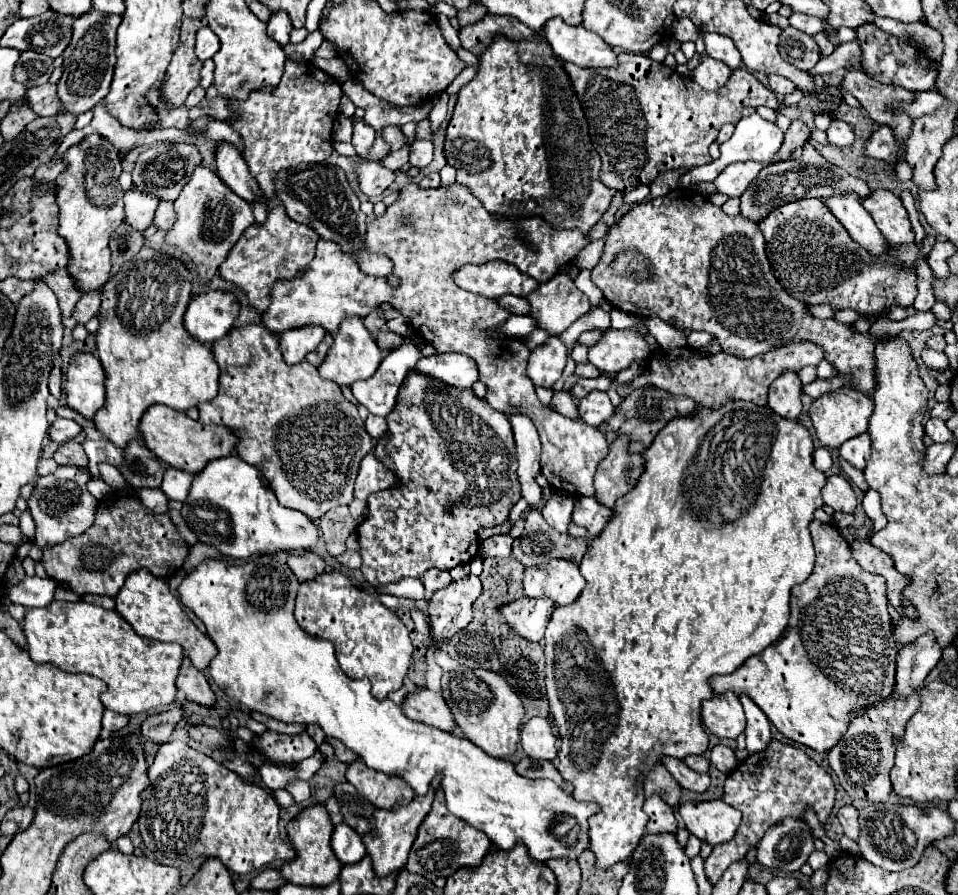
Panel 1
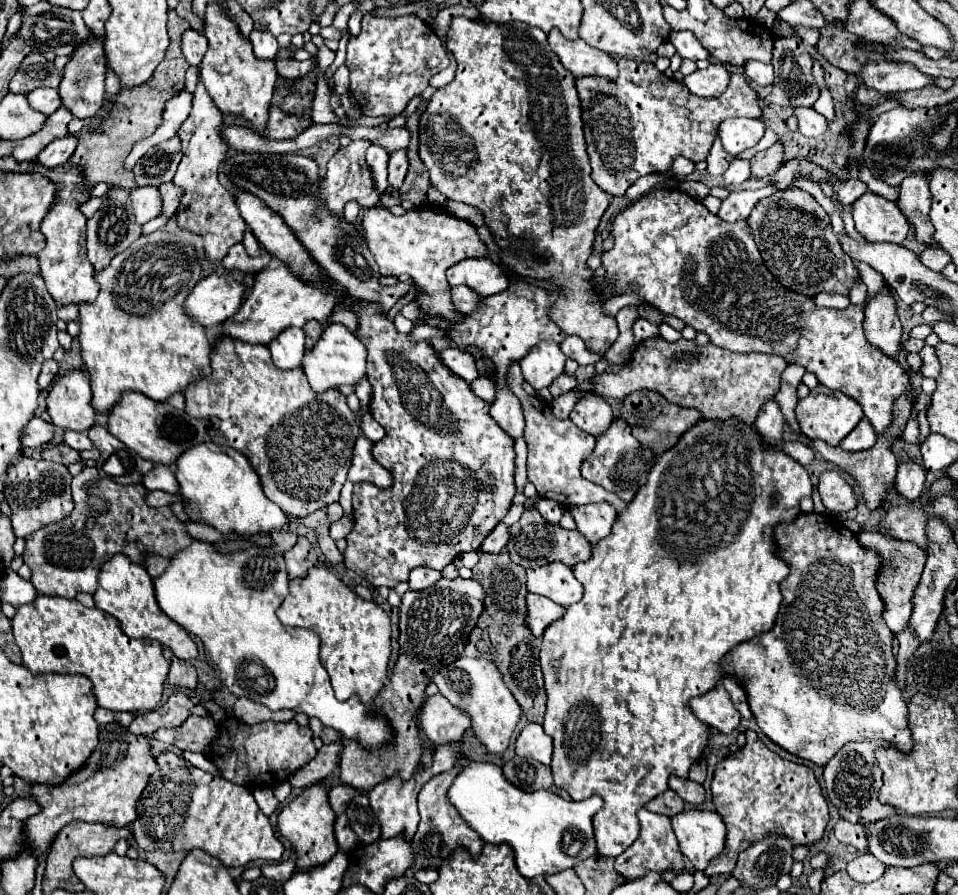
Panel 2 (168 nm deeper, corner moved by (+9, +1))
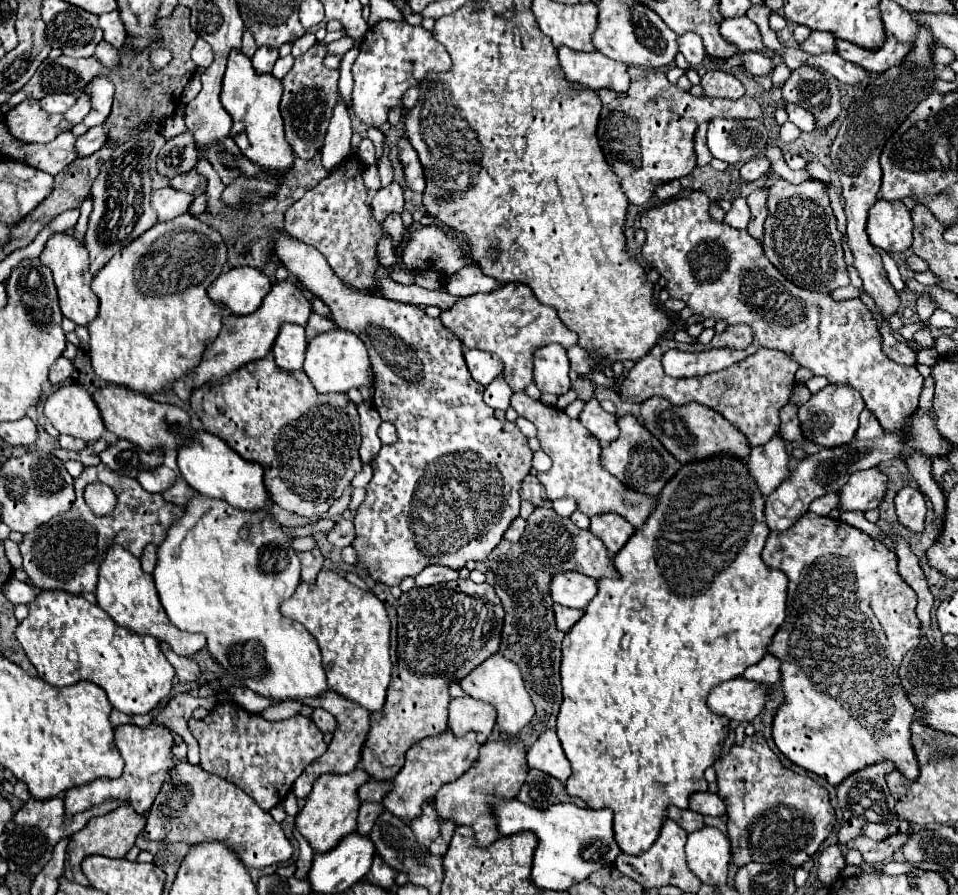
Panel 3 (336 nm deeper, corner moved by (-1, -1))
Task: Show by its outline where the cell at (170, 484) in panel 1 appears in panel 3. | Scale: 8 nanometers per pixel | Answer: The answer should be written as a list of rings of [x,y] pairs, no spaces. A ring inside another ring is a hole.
[[[159,465],[159,469],[139,473],[137,481],[139,481],[139,485],[143,485],[145,491],[161,493],[161,491],[165,491],[167,487],[171,487],[175,483],[175,471],[171,471],[165,465]]]

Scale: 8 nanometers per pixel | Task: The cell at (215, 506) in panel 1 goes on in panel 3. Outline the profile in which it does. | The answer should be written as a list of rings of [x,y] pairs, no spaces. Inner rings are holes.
[[[197,431],[191,437],[191,443],[183,445],[177,451],[177,465],[183,479],[201,495],[225,499],[237,509],[263,509],[269,501],[267,489],[263,487],[263,469],[259,463],[245,461],[237,455],[223,439],[207,431]]]

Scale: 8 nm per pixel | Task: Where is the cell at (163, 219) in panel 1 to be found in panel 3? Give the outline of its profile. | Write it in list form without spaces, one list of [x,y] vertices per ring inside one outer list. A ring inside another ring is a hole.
[[[191,169],[179,177],[173,177],[171,179],[171,187],[179,189],[179,191],[187,191],[191,193],[193,197],[205,193],[205,187],[207,187],[207,179],[197,171],[197,169]]]

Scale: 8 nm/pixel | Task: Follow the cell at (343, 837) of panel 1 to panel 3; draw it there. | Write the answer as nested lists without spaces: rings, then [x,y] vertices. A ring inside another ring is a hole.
[[[363,803],[359,809],[359,825],[357,825],[357,833],[361,835],[369,835],[371,825],[375,825],[375,817],[379,817],[379,813],[385,811],[383,803]]]

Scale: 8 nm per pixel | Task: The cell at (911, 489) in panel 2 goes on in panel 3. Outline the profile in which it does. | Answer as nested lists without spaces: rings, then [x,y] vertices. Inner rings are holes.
[[[903,487],[895,497],[897,523],[909,529],[911,533],[921,535],[925,531],[925,497],[921,491]]]

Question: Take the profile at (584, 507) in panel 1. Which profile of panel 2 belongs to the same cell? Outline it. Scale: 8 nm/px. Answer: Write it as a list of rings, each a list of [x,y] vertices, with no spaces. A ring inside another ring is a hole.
[[[591,503],[581,507],[569,507],[567,509],[571,517],[577,523],[577,531],[583,533],[589,543],[597,543],[599,539],[607,537],[611,533],[611,527],[617,519],[617,511],[609,503]]]

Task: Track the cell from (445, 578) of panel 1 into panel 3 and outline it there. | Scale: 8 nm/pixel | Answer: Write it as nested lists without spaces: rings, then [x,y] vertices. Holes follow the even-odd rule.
[[[429,565],[415,577],[415,583],[419,587],[427,587],[427,585],[443,583],[443,581],[453,581],[453,579],[459,579],[459,573],[455,569],[443,567],[443,565]]]

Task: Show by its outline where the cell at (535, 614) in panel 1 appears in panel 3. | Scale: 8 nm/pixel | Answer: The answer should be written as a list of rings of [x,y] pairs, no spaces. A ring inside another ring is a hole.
[[[555,605],[553,609],[555,609],[557,627],[565,633],[579,621],[579,617],[583,617],[583,611],[579,611],[579,609],[569,609],[569,607],[561,607],[561,605]]]

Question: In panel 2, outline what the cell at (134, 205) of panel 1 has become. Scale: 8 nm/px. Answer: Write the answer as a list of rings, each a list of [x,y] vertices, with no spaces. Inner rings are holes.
[[[139,187],[129,193],[129,201],[137,223],[147,223],[161,213],[161,197],[157,187]]]

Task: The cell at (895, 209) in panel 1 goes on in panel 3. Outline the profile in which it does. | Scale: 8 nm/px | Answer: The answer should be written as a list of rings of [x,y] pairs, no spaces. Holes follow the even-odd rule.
[[[879,199],[869,209],[867,235],[871,243],[887,253],[903,253],[911,247],[913,221],[903,201]]]

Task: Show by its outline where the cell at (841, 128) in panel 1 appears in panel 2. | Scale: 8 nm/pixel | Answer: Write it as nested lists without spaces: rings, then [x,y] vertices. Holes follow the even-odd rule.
[[[797,107],[795,115],[799,119],[799,133],[805,137],[817,137],[829,131],[827,119],[811,107]]]

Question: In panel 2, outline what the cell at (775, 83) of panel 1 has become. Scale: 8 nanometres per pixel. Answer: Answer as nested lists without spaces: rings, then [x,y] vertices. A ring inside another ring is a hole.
[[[749,61],[745,63],[745,73],[749,79],[759,83],[761,87],[771,87],[773,85],[773,65],[759,63],[759,61]]]

